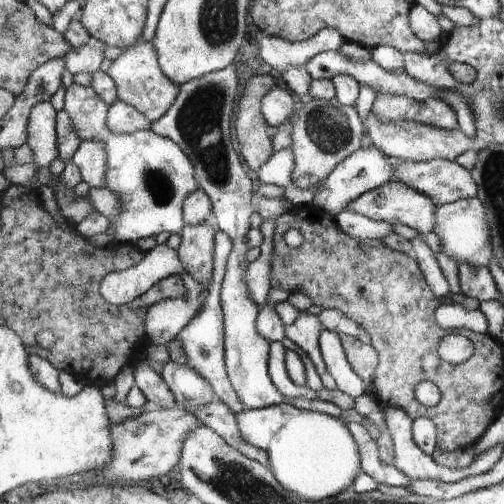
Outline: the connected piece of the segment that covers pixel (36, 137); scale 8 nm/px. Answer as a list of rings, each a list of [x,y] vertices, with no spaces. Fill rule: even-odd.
[[[43,101],[32,110],[28,145],[34,150],[36,162],[46,167],[60,157],[57,136],[57,109],[51,101]]]

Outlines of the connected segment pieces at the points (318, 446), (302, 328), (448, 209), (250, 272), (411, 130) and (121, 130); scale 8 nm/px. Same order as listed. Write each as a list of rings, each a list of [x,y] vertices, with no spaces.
[[[289,403],[269,405],[260,409],[245,409],[234,417],[241,437],[266,452],[270,471],[275,480],[287,492],[295,494],[301,500],[315,502],[335,496],[338,492],[351,488],[353,479],[360,472],[360,460],[355,441],[345,424],[339,419],[313,411],[299,410]]]
[[[303,311],[290,325],[284,327],[284,336],[293,345],[297,345],[303,352],[307,353],[324,388],[332,390],[336,388],[336,385],[325,368],[318,347],[321,331],[322,326],[317,315],[313,314],[312,311]]]
[[[475,197],[459,199],[452,203],[442,204],[430,199],[434,204],[434,227],[432,232],[437,235],[441,252],[455,262],[466,262],[480,267],[487,267],[494,254],[488,237],[488,222],[481,202]]]
[[[267,219],[261,221],[258,228],[261,231],[262,243],[258,246],[260,253],[255,260],[249,262],[245,273],[245,284],[248,288],[250,299],[261,306],[266,303],[266,294],[269,290],[270,282],[270,260],[272,257],[274,220]]]
[[[370,111],[366,116],[365,133],[371,139],[372,144],[377,147],[388,158],[394,157],[399,161],[427,162],[433,159],[445,159],[453,162],[467,149],[473,149],[474,140],[467,138],[458,128],[452,131],[428,127],[421,123],[402,120],[398,123],[381,123]]]
[[[119,99],[110,106],[108,126],[117,134],[127,134],[151,129],[152,122],[138,108]]]

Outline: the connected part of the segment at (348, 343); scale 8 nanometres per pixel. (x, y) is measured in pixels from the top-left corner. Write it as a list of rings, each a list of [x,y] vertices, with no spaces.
[[[338,335],[338,337],[351,370],[363,381],[364,392],[376,404],[372,396],[372,374],[378,363],[376,352],[370,344],[363,344],[352,336]]]

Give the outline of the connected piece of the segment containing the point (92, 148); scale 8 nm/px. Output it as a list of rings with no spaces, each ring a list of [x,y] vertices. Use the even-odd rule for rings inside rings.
[[[84,140],[71,161],[79,167],[82,180],[90,187],[95,189],[108,187],[108,154],[106,144],[102,140]]]

